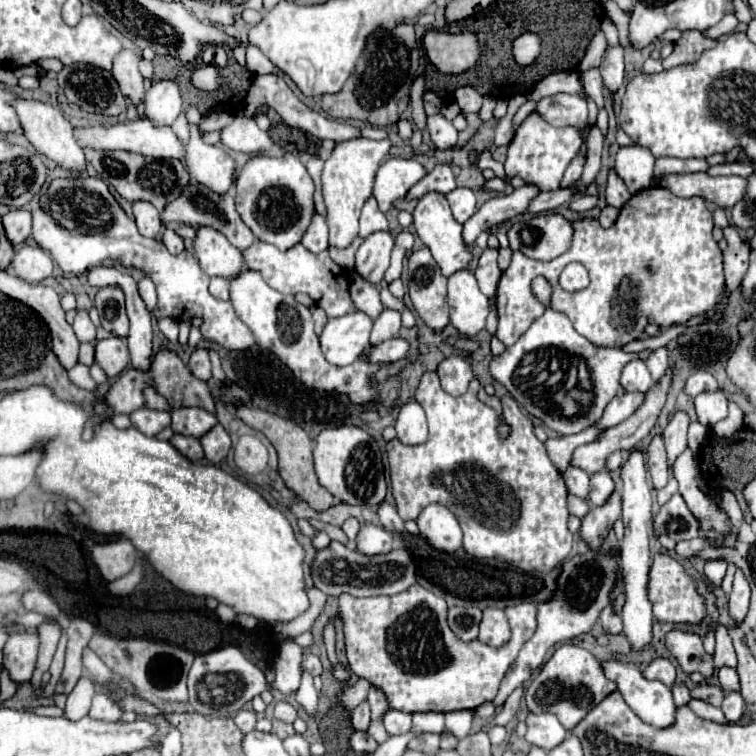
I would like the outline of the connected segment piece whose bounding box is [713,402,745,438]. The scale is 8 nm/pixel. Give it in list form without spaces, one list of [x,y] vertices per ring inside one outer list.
[[[731,402],[731,416],[727,416],[727,418],[721,420],[721,422],[717,422],[717,424],[713,426],[713,432],[715,432],[717,436],[721,436],[721,438],[729,438],[729,436],[733,436],[733,432],[735,432],[737,428],[743,426],[743,418],[745,418],[745,412],[743,412],[735,402]]]

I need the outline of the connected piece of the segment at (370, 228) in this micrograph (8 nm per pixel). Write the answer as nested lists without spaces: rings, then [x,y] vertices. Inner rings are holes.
[[[369,198],[367,204],[363,206],[363,212],[361,212],[361,218],[359,218],[359,236],[367,238],[373,232],[385,232],[385,230],[389,230],[389,220],[377,208],[375,198]]]

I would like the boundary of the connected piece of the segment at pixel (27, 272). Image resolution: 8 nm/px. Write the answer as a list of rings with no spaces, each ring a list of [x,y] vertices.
[[[23,246],[15,252],[15,256],[9,264],[9,272],[25,282],[35,284],[35,282],[41,282],[43,278],[51,276],[53,262],[51,262],[51,266],[49,266],[49,262],[51,262],[51,258],[39,246]]]

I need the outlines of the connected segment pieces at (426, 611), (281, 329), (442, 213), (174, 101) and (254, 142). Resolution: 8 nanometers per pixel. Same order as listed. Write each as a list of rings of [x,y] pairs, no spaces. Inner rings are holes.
[[[413,584],[395,596],[375,596],[375,598],[353,598],[349,594],[339,596],[339,618],[343,620],[345,652],[349,670],[357,678],[369,680],[379,688],[389,706],[401,712],[453,712],[453,710],[475,710],[483,702],[491,702],[497,696],[499,684],[517,658],[521,646],[535,634],[537,628],[537,604],[521,602],[517,606],[505,608],[507,620],[511,624],[511,638],[503,646],[487,646],[483,642],[463,642],[447,626],[447,604],[439,596],[423,590],[423,586]]]
[[[243,270],[237,276],[231,278],[231,302],[237,312],[237,316],[249,326],[249,330],[255,334],[255,340],[259,346],[271,350],[285,366],[291,368],[295,378],[299,378],[305,386],[325,392],[339,392],[347,394],[353,404],[365,406],[373,400],[375,392],[371,390],[371,374],[379,368],[373,364],[367,364],[363,360],[355,360],[353,364],[339,368],[325,360],[319,338],[313,330],[311,312],[307,306],[299,304],[295,296],[285,296],[277,290],[271,290],[271,286],[261,278],[255,270]]]
[[[427,192],[427,194],[423,194],[423,198],[417,200],[417,210],[415,210],[413,218],[415,218],[415,230],[417,230],[419,238],[431,250],[435,262],[439,264],[439,268],[441,268],[441,272],[445,276],[451,276],[457,270],[469,268],[471,250],[467,246],[463,246],[461,224],[451,218],[449,202],[447,202],[447,198],[443,194],[439,194],[439,192]]]
[[[177,80],[153,82],[145,96],[145,112],[155,124],[173,124],[183,112],[183,98]]]
[[[235,118],[233,124],[221,130],[221,142],[223,146],[235,152],[247,152],[247,154],[267,152],[273,146],[269,134],[259,130],[253,118]]]

